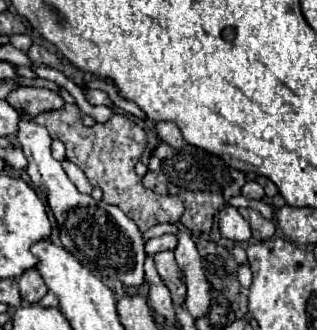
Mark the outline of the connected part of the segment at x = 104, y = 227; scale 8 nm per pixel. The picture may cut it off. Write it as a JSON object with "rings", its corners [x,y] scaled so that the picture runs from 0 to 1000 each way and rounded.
{"rings":[[[69,355],[57,379],[57,427],[88,476],[88,530],[114,573],[145,597],[189,694],[189,730],[265,809],[278,809],[309,839],[372,845],[404,870],[442,870],[454,858],[454,718],[435,682],[366,621],[315,609],[315,639],[252,639],[309,621],[284,591],[259,591],[233,555],[208,536],[189,488],[158,470],[158,427],[145,385],[114,379],[95,355]]]}

